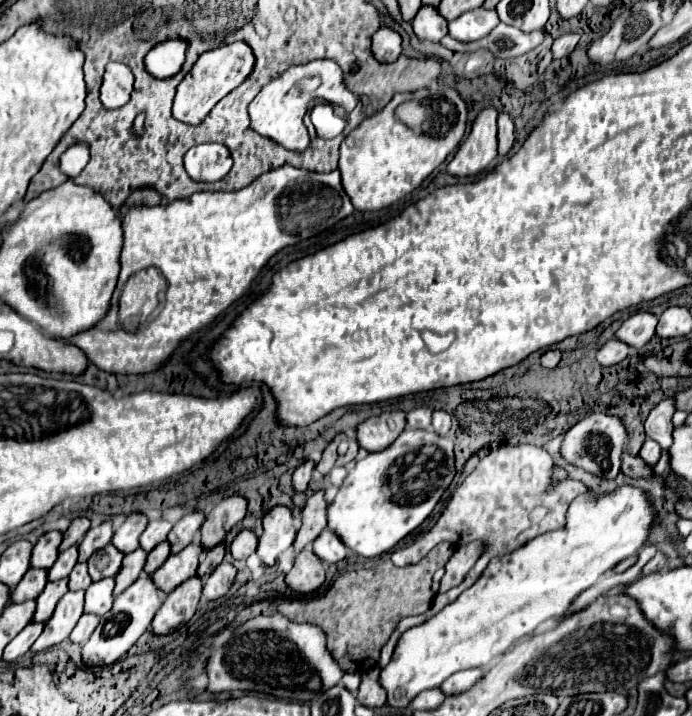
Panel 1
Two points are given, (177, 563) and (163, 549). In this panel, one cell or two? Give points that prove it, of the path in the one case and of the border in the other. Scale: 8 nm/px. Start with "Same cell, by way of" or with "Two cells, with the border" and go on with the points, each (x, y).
Two cells, with the border (150, 575), (152, 574), (152, 572), (158, 570), (158, 568), (160, 568), (160, 566), (164, 564), (164, 562), (171, 556), (171, 554)

